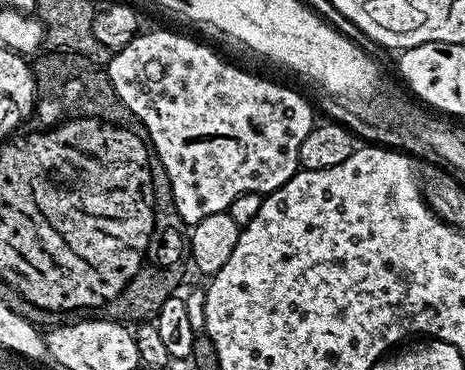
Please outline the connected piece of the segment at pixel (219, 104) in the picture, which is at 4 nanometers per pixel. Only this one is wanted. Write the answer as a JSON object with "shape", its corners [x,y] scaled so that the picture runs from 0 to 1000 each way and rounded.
{"shape":[[[305,81],[260,138],[241,141],[230,200],[239,230],[256,241],[258,286],[288,300],[320,351],[318,384],[335,427],[346,427],[342,446],[363,481],[391,605],[413,608],[454,586],[454,576],[490,570],[497,543],[533,516],[576,522],[600,511],[639,470],[643,392],[677,338],[673,289],[643,249],[559,214],[473,159],[445,119],[381,84]]]}

